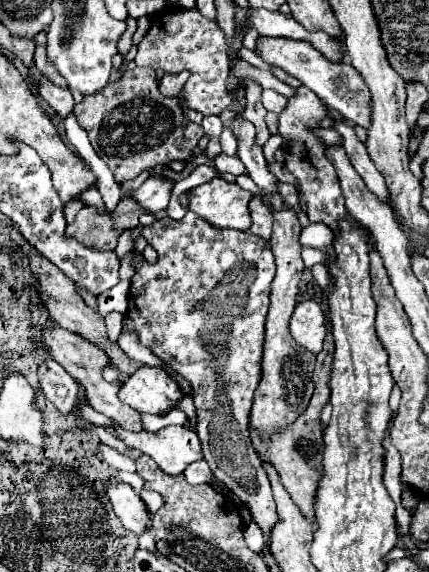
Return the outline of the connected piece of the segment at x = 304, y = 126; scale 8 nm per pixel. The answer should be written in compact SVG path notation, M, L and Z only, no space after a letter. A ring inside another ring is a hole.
M300 86L290 101L288 107L280 115L280 129L278 133L288 141L284 145L286 151L286 167L290 173L300 181L302 187L302 197L308 203L308 219L310 221L322 221L330 229L338 227L338 219L344 219L348 213L344 209L344 197L338 187L338 177L334 175L332 163L324 155L324 147L316 135L310 131L310 127L320 127L318 121L326 117L326 107L324 103L314 95L306 86Z

